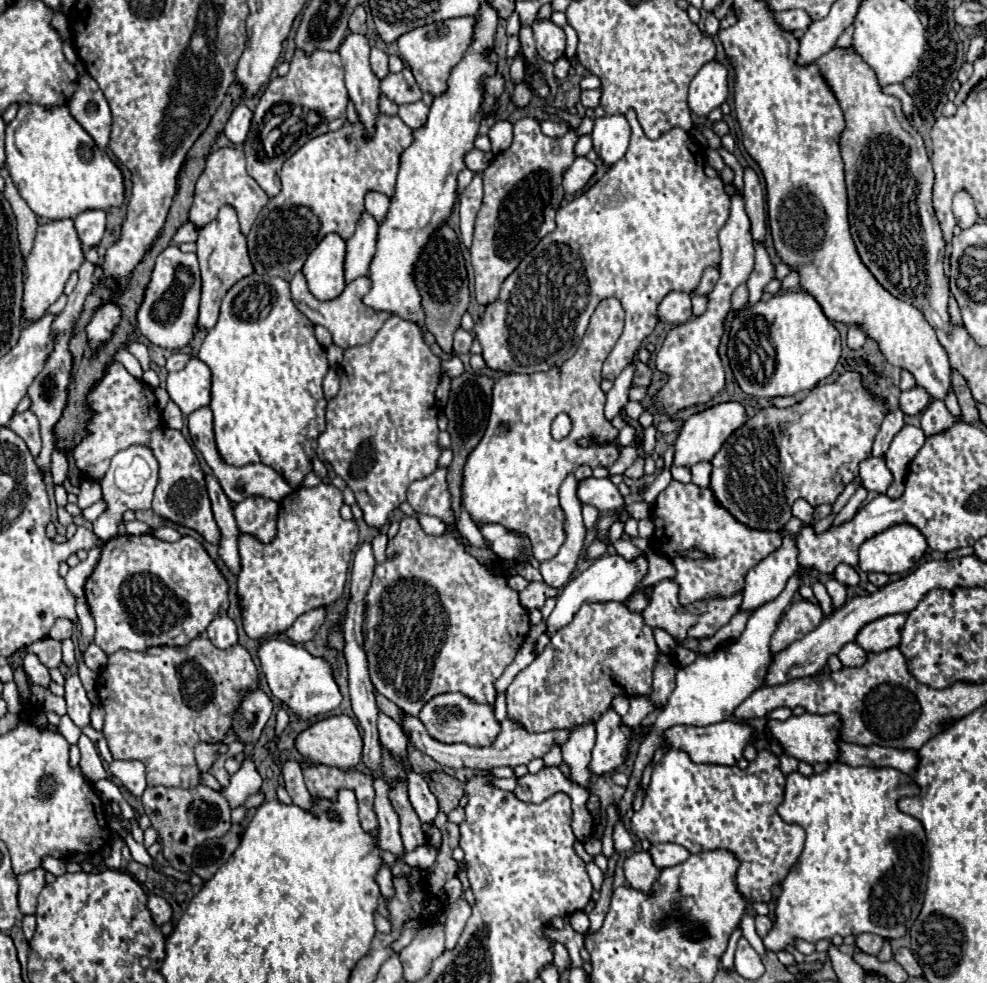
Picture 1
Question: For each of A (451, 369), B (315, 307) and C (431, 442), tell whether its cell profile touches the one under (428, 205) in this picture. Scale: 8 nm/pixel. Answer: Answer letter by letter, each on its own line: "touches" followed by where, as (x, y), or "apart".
A: touches (446, 358)
B: touches (369, 305)
C: touches (421, 332)

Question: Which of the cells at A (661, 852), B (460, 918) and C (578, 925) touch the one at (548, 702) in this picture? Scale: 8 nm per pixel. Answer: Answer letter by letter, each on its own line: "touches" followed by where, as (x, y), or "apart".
A: apart
B: apart
C: apart

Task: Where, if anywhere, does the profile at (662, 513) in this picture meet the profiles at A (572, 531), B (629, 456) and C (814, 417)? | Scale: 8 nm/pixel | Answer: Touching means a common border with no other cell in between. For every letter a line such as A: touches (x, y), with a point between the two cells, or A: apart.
A: apart
B: apart
C: touches (736, 517)

